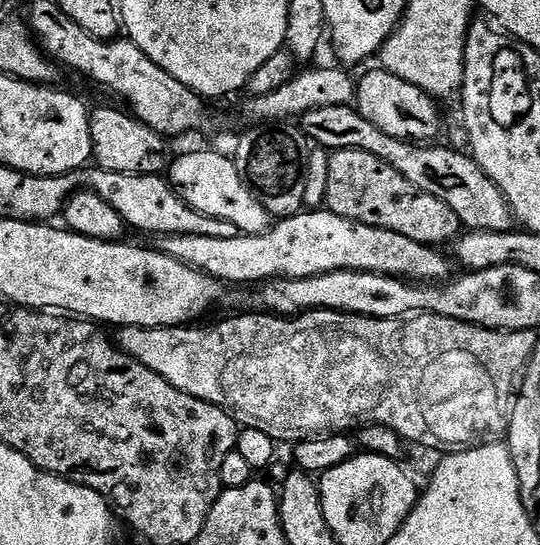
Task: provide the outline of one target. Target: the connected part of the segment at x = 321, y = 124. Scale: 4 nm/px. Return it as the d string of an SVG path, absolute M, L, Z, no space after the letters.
M350 105L317 107L307 111L305 115L301 116L300 126L311 144L317 145L327 152L363 151L372 153L372 157L380 157L380 161L384 161L384 165L392 165L392 169L396 169L396 173L400 173L400 177L412 181L412 185L416 185L416 189L429 195L435 195L440 201L444 201L444 205L448 205L448 209L452 209L452 213L456 213L463 228L472 231L509 231L515 226L516 220L510 211L508 201L500 193L498 186L486 176L484 169L480 169L480 165L473 155L465 150L462 150L463 152L453 151L450 147L434 147L438 145L423 145L412 143L409 139L388 137L388 133L384 133L384 129L376 129L376 125L372 125L372 121L368 121Z

